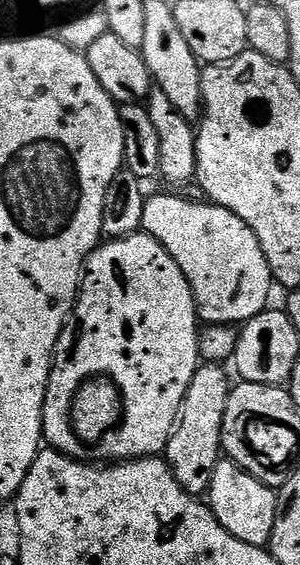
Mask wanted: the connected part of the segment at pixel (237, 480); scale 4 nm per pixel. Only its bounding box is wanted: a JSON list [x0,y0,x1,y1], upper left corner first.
[209,460,277,547]

